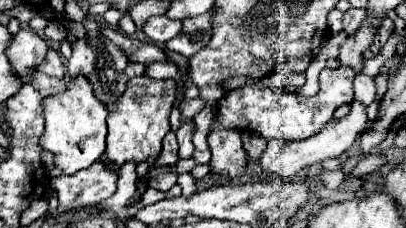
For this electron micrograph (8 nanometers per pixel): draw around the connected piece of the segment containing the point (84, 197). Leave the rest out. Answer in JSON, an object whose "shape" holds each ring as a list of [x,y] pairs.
{"shape":[[[98,159],[88,169],[78,171],[76,175],[60,175],[52,179],[52,187],[58,193],[58,207],[62,211],[80,209],[86,205],[96,205],[106,201],[116,193],[118,175]]]}

